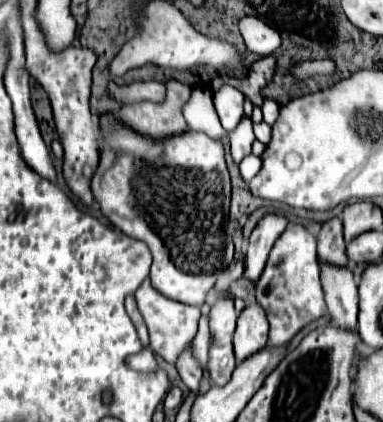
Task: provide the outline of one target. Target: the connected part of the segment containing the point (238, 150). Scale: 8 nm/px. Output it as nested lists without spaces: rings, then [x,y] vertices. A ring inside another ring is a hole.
[[[244,115],[240,119],[238,127],[234,131],[230,131],[228,135],[230,135],[230,145],[232,145],[232,157],[236,163],[240,163],[246,155],[250,155],[252,141],[256,139],[252,133],[252,117]]]

